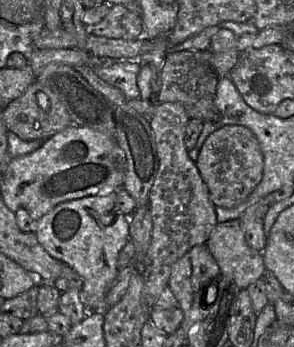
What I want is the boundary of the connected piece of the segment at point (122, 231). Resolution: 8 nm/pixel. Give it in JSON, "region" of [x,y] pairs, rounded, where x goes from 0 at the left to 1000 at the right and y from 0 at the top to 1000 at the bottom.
{"region":[[[378,550],[221,579],[190,591],[122,640],[119,671],[139,709],[170,738],[204,749],[279,798],[286,818],[272,844],[299,902],[357,905],[371,888],[357,853],[405,790],[405,732],[439,695],[442,640],[432,631],[435,622],[391,611],[395,576],[398,550]]]}

